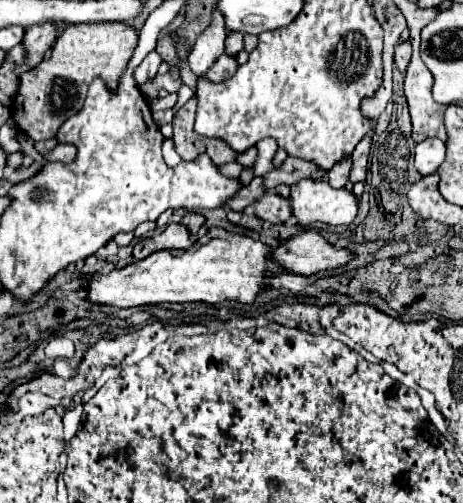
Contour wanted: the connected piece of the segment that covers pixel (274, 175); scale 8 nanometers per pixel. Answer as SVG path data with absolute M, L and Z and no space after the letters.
M288 156L280 168L272 170L272 172L266 174L264 178L266 178L266 182L268 182L268 188L272 190L272 188L276 188L278 184L288 184L288 186L292 186L292 184L296 184L298 180L308 178L308 176L318 180L318 178L326 178L328 172L322 170L322 168L320 168L318 164L314 164L314 162Z

